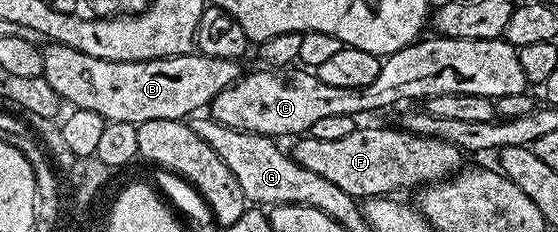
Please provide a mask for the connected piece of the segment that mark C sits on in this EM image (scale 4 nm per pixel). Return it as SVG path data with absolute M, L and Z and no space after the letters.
M437 35L423 36L405 45L400 51L389 53L380 67L380 75L368 83L368 87L328 87L328 83L320 80L317 72L305 67L287 67L272 69L258 67L255 73L247 72L216 95L208 106L209 116L216 123L224 127L232 127L236 131L259 133L265 137L283 139L282 137L297 138L299 135L309 134L312 123L319 119L328 119L328 115L348 115L354 117L358 113L374 113L377 109L386 109L389 105L398 105L401 101L414 101L410 103L425 102L427 97L436 95L480 95L497 99L504 95L520 95L527 92L528 82L524 71L520 68L518 51L508 44L502 37L496 39L452 39Z

